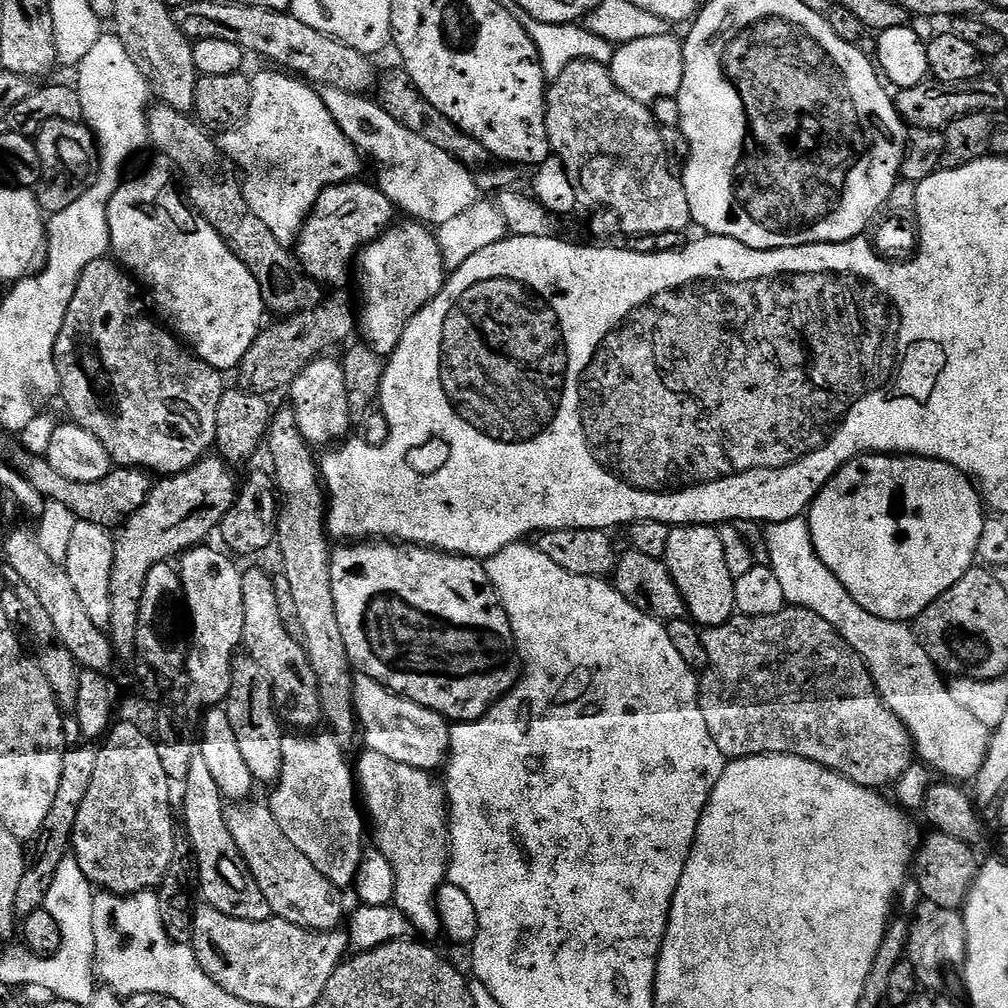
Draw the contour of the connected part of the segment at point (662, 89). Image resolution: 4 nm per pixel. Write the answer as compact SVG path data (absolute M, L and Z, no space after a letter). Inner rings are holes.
M675 35L638 38L615 49L610 71L614 82L630 98L652 106L656 100L675 97L682 86L684 73L684 45Z

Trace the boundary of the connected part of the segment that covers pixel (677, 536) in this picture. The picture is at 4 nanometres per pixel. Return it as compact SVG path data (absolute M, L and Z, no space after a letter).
M685 524L673 527L670 542L666 542L663 561L667 564L682 594L687 615L693 616L701 624L701 629L722 626L736 612L734 602L736 581L726 566L722 538L715 527L707 524Z

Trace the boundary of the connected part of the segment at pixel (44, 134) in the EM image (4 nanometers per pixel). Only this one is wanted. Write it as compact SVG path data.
M50 120L39 125L38 131L34 136L34 147L36 149L35 167L38 172L40 168L40 177L36 180L34 191L40 211L45 214L51 214L66 210L66 206L70 206L70 202L78 202L78 198L93 179L94 165L98 160L95 136L92 135L92 131L88 129L87 124L81 121Z

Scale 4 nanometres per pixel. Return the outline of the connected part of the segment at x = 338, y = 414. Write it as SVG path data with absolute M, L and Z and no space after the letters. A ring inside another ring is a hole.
M317 358L305 366L290 385L290 407L296 419L296 428L309 446L340 442L345 439L348 427L354 424L347 402L346 382L343 381L343 366L339 359Z

